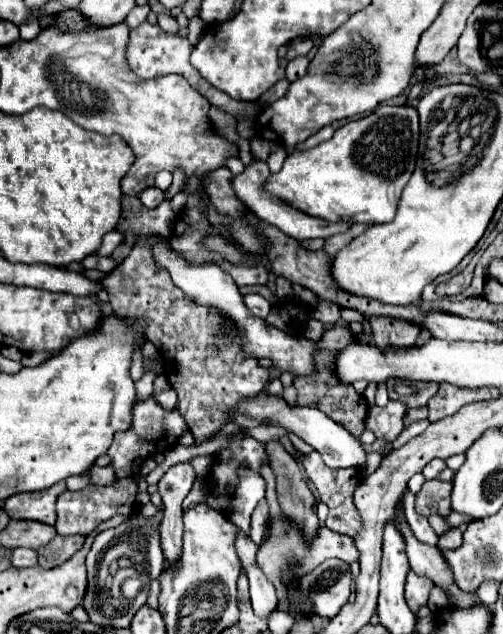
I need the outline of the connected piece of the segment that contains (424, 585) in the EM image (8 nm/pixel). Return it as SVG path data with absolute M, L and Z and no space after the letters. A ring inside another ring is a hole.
M409 572L407 574L407 584L405 584L405 600L407 600L407 606L411 608L413 614L419 612L421 606L427 604L427 598L429 598L429 592L435 584L431 584L429 578L425 576L419 576L415 572Z

